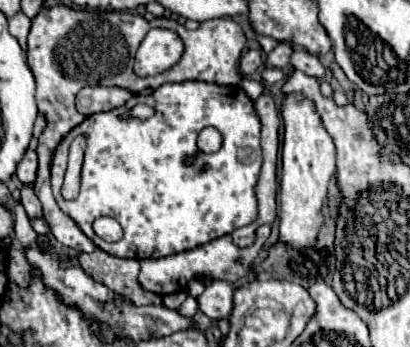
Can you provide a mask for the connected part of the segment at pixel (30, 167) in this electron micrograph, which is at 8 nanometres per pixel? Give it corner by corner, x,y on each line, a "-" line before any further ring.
28,149
22,157
22,161
18,163
16,169
16,177
24,183
24,185
34,185
36,179
36,169
38,169
38,159
36,159
36,151

